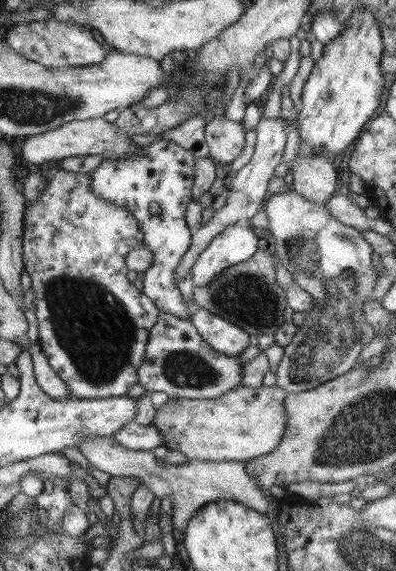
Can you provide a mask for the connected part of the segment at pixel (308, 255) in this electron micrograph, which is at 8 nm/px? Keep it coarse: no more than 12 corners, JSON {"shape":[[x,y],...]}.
{"shape":[[296,192],[263,210],[318,299],[274,374],[295,394],[357,365],[379,274],[359,230]]}

